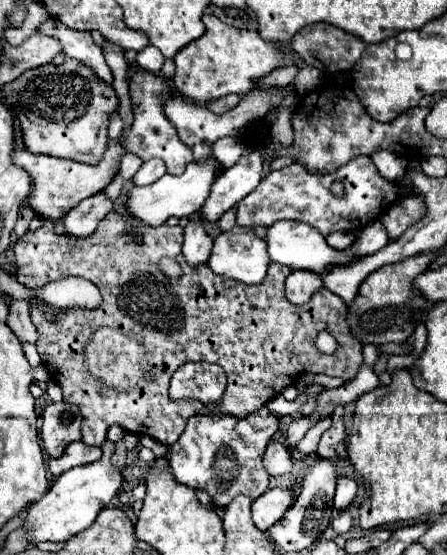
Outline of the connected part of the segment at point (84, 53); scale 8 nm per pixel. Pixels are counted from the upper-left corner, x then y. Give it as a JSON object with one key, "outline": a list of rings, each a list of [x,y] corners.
{"outline":[[[47,19],[45,23],[39,25],[39,31],[43,31],[45,35],[51,35],[51,37],[57,37],[61,41],[61,45],[63,45],[65,55],[69,55],[73,59],[79,59],[81,63],[89,65],[103,81],[107,81],[111,85],[111,81],[113,81],[111,69],[103,59],[101,47],[97,47],[93,43],[89,31],[69,29],[67,25],[63,25],[57,19]]]}

